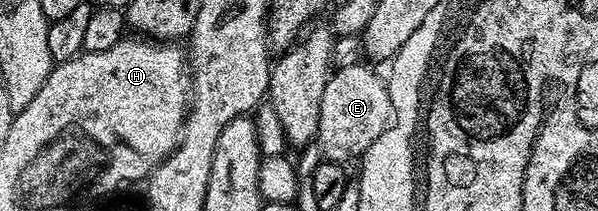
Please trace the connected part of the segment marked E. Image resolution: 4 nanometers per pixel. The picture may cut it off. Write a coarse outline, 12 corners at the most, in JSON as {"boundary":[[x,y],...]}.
{"boundary":[[367,63],[335,69],[317,144],[362,158],[393,120],[387,82]]}

